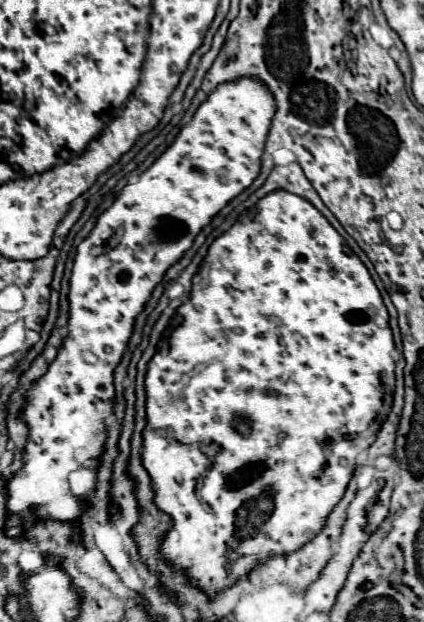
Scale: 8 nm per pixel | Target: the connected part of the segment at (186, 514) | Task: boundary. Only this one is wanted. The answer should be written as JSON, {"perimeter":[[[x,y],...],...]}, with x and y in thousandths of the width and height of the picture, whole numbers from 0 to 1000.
{"perimeter":[[[682,307],[625,314],[597,336],[573,342],[540,371],[498,391],[488,413],[455,445],[450,477],[417,497],[417,506],[432,516],[399,539],[394,571],[361,574],[347,587],[342,664],[351,680],[337,690],[333,744],[356,767],[370,818],[408,834],[403,850],[380,870],[384,902],[408,915],[427,915],[441,924],[446,941],[498,963],[583,928],[616,902],[705,886],[767,847],[776,825],[804,805],[818,777],[833,767],[842,732],[884,709],[899,680],[917,667],[934,616],[927,600],[932,553],[917,526],[917,503],[856,420],[847,420],[814,394],[809,381],[729,323]]]}

